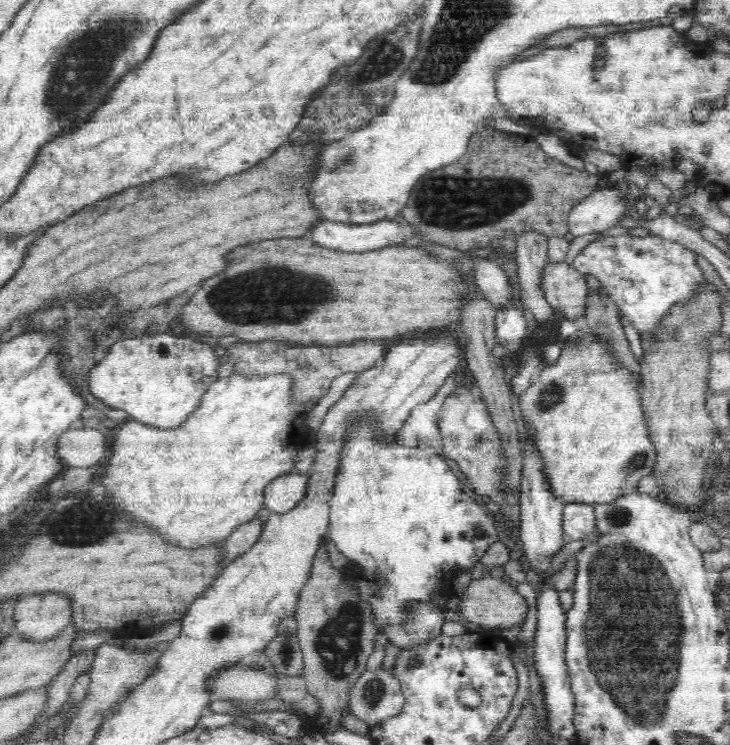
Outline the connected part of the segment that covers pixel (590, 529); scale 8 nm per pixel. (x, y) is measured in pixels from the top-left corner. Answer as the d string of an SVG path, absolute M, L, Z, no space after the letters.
M568 504L563 509L563 534L572 542L595 538L598 532L594 508L586 504Z

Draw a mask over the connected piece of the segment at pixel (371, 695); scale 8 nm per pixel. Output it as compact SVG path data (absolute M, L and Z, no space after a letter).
M380 666L380 669L375 672L368 670L363 672L363 675L356 681L354 688L351 690L349 705L354 716L365 722L370 729L380 726L382 722L400 714L405 705L405 698L400 681L393 675L392 671L387 671Z

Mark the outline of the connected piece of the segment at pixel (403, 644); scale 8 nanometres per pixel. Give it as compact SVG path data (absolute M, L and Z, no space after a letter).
M420 603L413 608L415 619L402 627L388 627L385 635L400 650L420 650L425 644L442 635L444 615L436 604Z

